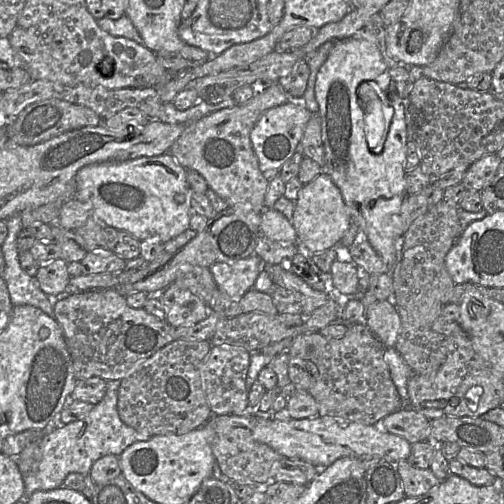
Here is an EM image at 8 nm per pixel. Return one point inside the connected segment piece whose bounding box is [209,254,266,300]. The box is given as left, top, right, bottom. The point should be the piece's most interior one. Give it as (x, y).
(235, 279)

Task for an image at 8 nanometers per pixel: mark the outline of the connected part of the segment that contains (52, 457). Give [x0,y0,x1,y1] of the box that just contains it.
[25,380,153,498]

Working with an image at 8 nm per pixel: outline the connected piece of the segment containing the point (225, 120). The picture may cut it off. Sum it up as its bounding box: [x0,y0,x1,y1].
[168,83,291,212]

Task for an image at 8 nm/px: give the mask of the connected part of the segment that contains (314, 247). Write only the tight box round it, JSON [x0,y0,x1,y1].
[293,171,351,252]

